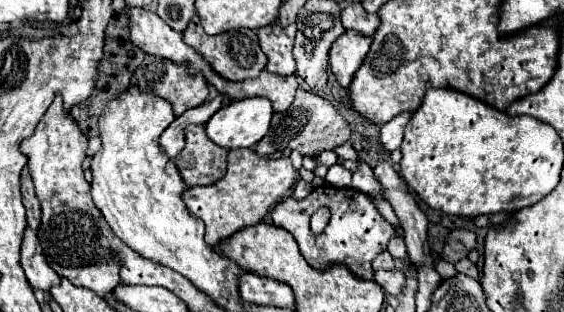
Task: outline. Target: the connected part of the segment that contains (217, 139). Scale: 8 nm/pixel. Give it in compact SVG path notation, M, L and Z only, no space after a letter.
M243 98L223 106L205 124L209 140L221 148L251 148L269 130L273 116L267 98Z

